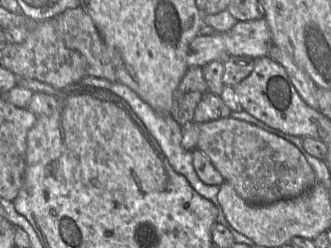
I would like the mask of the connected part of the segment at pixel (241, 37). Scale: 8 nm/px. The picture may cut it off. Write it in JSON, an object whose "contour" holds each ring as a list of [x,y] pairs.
{"contour":[[[263,16],[255,20],[237,21],[223,35],[228,57],[268,57],[269,48],[273,44],[268,23]]]}

